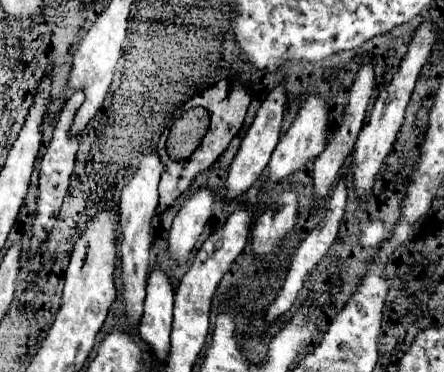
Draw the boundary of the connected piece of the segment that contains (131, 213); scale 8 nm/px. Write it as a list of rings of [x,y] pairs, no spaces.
[[[152,150],[146,154],[136,168],[132,180],[122,188],[120,196],[120,226],[122,226],[122,244],[120,244],[120,268],[122,268],[122,282],[124,282],[124,314],[130,324],[140,322],[142,316],[142,302],[146,296],[146,276],[148,276],[148,262],[150,262],[150,222],[156,214],[160,196],[158,196],[158,182],[166,164],[162,162],[160,154]]]

